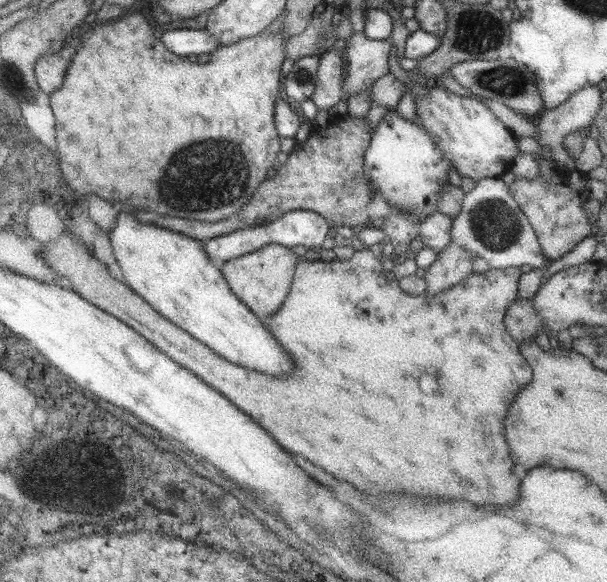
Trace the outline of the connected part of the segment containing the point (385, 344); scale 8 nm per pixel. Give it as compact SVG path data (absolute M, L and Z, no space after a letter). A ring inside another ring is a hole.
M63 231L55 239L35 243L35 249L40 249L40 257L60 278L66 278L72 284L74 292L94 304L96 308L101 308L104 312L111 314L114 318L121 320L126 326L133 328L140 336L143 336L150 344L153 344L160 352L170 357L176 364L182 365L182 368L190 370L202 382L210 385L210 388L217 390L222 396L225 396L240 412L246 413L260 428L263 428L284 450L296 456L304 456L312 465L320 466L329 475L332 475L339 482L348 482L354 484L358 490L366 490L370 494L378 492L402 492L402 494L416 494L422 498L464 498L472 504L494 504L494 506L510 506L514 504L518 496L518 480L512 474L512 462L508 456L508 446L504 442L504 416L506 408L510 406L514 394L520 391L522 387L530 383L531 368L526 359L521 355L519 342L515 341L508 331L506 331L503 318L506 314L506 308L518 297L517 282L518 276L522 272L518 267L507 267L504 269L489 269L483 274L472 273L462 279L460 283L448 287L436 295L425 293L412 296L402 292L398 286L398 279L392 272L386 272L372 252L368 248L359 247L348 260L332 259L331 261L322 261L320 259L313 261L300 261L294 267L292 284L282 305L274 315L268 317L265 327L270 334L278 340L278 344L290 354L294 362L294 370L286 376L266 376L258 371L240 367L234 363L222 359L222 357L212 352L210 348L202 344L199 340L192 338L187 332L160 316L144 299L140 298L128 286L120 283L119 280L109 275L106 265L98 262L90 251L76 243L76 240L68 233ZM420 374L430 374L430 388L432 394L426 396L418 388L418 376Z

